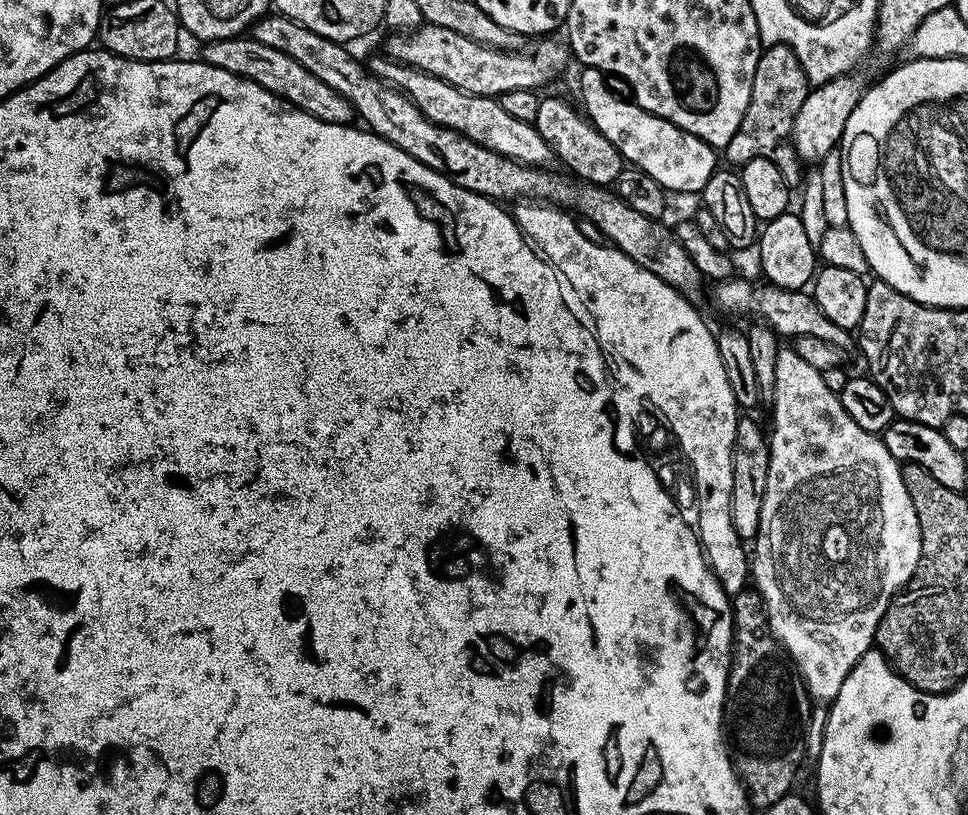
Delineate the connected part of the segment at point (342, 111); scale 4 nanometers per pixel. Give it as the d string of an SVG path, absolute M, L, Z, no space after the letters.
M244 34L221 40L209 40L203 45L203 48L204 63L218 66L218 70L230 70L230 74L238 74L244 80L270 90L270 94L280 96L296 108L302 109L306 114L324 120L327 124L351 125L353 123L354 113L350 102L342 94L338 94L338 90L332 90L330 86L326 86L326 82L314 78L314 74L310 74L306 66L294 62L290 54L282 54L282 50L262 46L262 42Z

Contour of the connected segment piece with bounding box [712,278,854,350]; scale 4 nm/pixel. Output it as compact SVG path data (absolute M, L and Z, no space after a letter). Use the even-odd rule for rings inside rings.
M733 278L730 280L717 280L712 292L716 304L724 312L732 316L752 316L757 321L763 322L776 333L777 337L795 338L814 334L814 338L822 338L822 342L830 342L835 348L847 350L853 347L854 336L851 331L842 326L834 326L826 314L816 304L816 300L807 291L794 288L780 288L776 284L760 282L760 285L751 284L748 280ZM853 336L853 340L852 340Z

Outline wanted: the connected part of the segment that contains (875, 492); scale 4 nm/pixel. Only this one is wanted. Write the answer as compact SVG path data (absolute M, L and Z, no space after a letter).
M784 346L781 347L778 354L778 362L774 365L774 378L776 385L774 386L774 398L770 401L770 408L772 408L772 432L770 428L770 439L768 442L768 453L770 454L770 462L768 463L768 473L766 474L766 494L762 498L762 514L760 515L760 525L756 531L756 539L754 547L750 552L750 580L754 585L757 592L764 600L764 609L768 615L768 629L774 634L774 638L780 643L781 648L788 654L788 659L796 673L800 677L804 691L808 693L813 701L824 700L830 702L838 694L838 690L842 690L842 682L846 682L846 678L850 674L850 670L854 670L854 666L858 662L858 658L862 658L862 654L866 654L873 647L876 638L876 627L882 618L882 614L888 609L891 604L893 596L908 583L911 576L916 573L918 566L918 558L922 554L922 530L918 526L918 514L914 510L914 502L910 498L910 494L906 494L906 482L902 482L902 474L900 469L902 467L901 461L895 460L890 454L890 450L886 450L883 439L877 433L867 432L862 430L862 426L858 426L858 422L854 422L854 418L850 418L850 414L846 414L846 410L842 406L839 395L832 392L826 386L826 382L822 382L822 372L818 371L814 366L810 366L810 362L804 361L802 357L796 352L795 347Z

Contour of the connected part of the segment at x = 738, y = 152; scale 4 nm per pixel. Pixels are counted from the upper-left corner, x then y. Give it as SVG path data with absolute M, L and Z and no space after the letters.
M769 44L761 51L758 66L754 70L754 82L750 86L750 106L746 106L746 114L742 114L742 122L738 130L734 130L734 138L722 150L722 156L732 166L743 166L754 158L766 158L766 162L774 162L786 178L789 186L796 186L802 180L802 161L796 155L796 147L792 144L792 123L806 102L806 94L810 90L806 70L802 70L802 62L798 62L798 54L784 44Z

